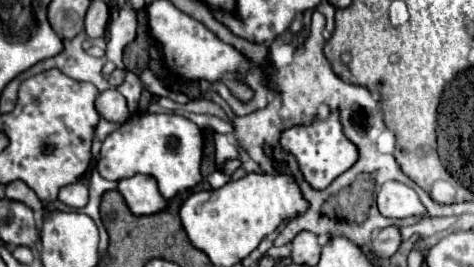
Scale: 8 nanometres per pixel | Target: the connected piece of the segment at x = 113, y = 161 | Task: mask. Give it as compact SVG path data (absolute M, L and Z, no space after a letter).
M136 113L136 115L132 115L126 123L122 123L114 133L110 133L104 139L100 159L98 159L98 171L102 177L120 181L120 179L132 177L136 173L150 175L158 181L158 187L166 199L174 197L178 191L192 189L194 185L198 185L204 179L200 165L202 165L202 131L196 131L196 123L192 123L190 119L176 115L176 113L168 113L168 115Z

